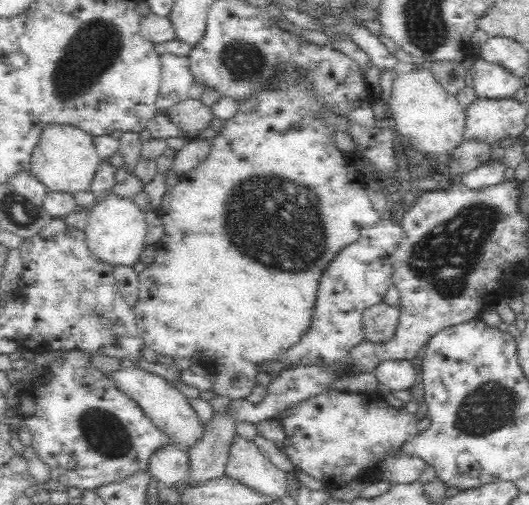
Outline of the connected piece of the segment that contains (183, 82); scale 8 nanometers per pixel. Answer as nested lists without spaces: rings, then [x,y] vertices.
[[[166,52],[160,54],[160,63],[162,75],[155,106],[159,112],[165,112],[166,109],[189,98],[189,89],[196,80],[192,75],[188,57]]]

